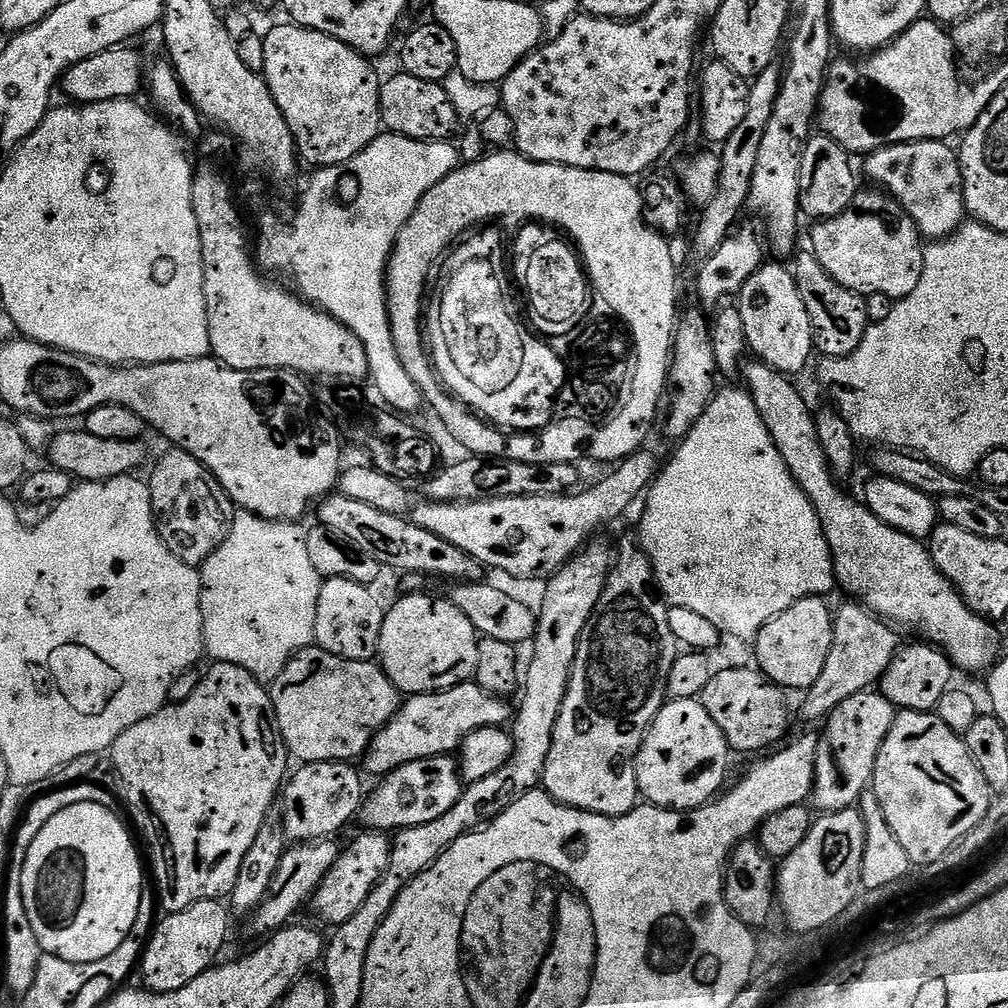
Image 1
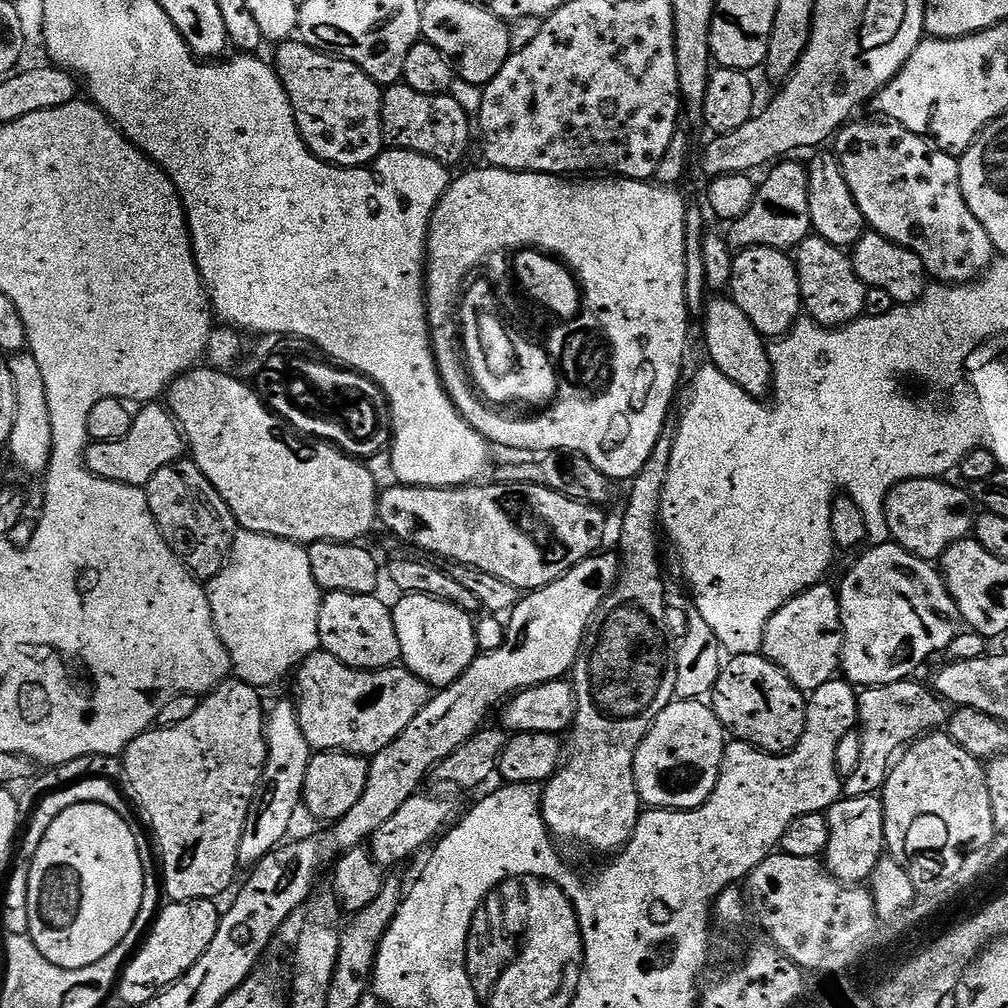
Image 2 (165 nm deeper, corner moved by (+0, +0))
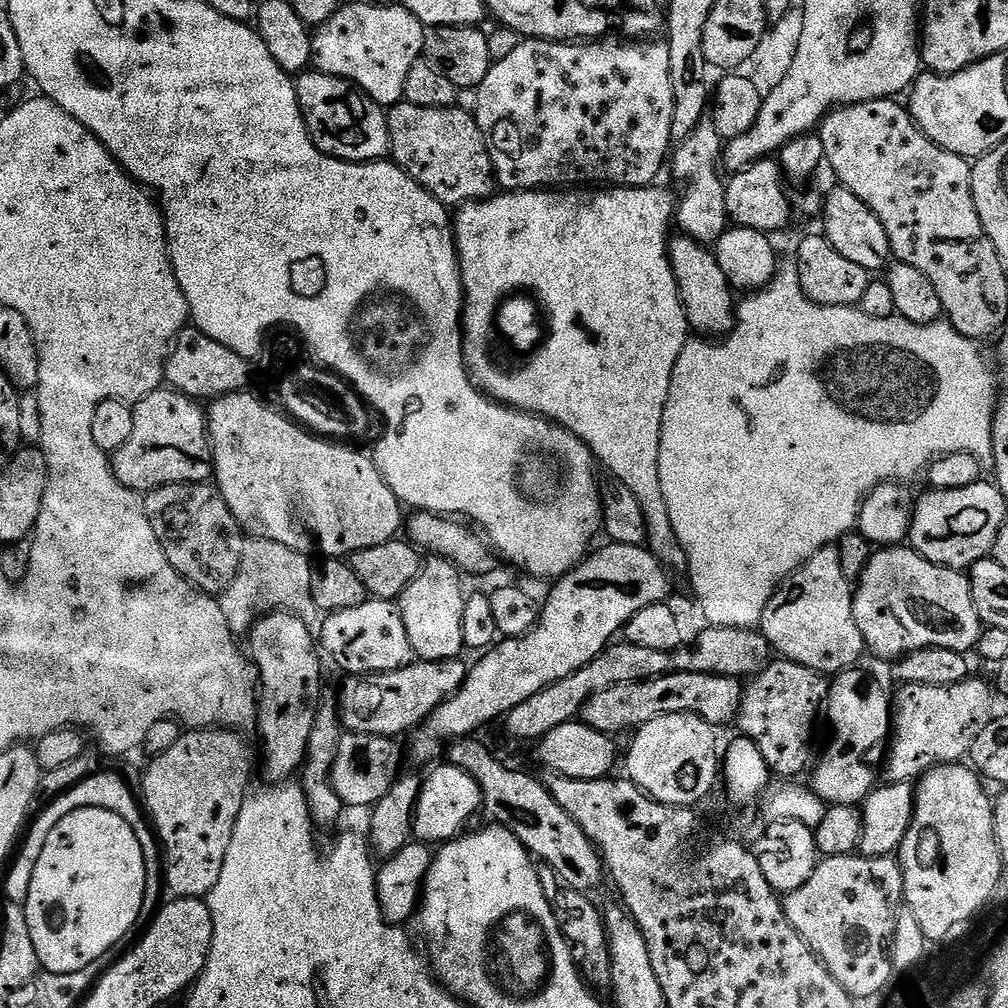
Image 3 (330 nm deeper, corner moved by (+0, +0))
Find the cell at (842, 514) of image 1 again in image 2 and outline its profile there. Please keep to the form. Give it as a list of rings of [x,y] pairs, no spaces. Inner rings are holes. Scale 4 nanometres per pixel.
[[[712,298],[705,303],[702,313],[704,319],[704,348],[708,351],[707,359],[734,386],[742,386],[746,394],[757,398],[769,395],[771,387],[771,364],[767,355],[765,337],[742,314],[742,310],[731,298]]]

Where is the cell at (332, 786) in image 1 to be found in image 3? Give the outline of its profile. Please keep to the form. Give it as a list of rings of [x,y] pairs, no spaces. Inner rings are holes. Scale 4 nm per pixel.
[[[345,731],[338,742],[338,758],[332,771],[332,785],[338,798],[349,809],[371,809],[401,775],[399,739]]]

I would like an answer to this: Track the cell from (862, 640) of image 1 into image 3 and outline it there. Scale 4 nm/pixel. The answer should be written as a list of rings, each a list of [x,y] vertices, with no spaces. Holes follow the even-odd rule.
[[[884,546],[873,551],[866,570],[855,585],[852,605],[865,649],[880,660],[896,662],[923,648],[945,648],[968,654],[980,643],[982,625],[978,610],[974,610],[971,579],[963,571],[931,564],[911,546]]]

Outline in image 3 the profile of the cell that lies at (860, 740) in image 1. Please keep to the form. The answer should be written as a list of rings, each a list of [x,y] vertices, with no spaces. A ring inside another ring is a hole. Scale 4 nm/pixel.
[[[965,678],[962,682],[958,682],[957,684],[949,684],[947,686],[943,684],[935,684],[934,686],[926,686],[925,684],[904,684],[903,687],[901,687],[901,692],[897,694],[897,696],[894,696],[894,703],[891,705],[890,708],[890,743],[887,745],[888,748],[888,765],[884,768],[884,776],[883,779],[887,781],[887,783],[890,784],[907,784],[909,782],[916,782],[919,781],[920,777],[924,775],[924,773],[928,772],[931,768],[939,768],[942,764],[954,764],[960,761],[963,761],[965,757],[969,755],[972,751],[972,747],[974,746],[974,742],[978,738],[978,734],[982,734],[982,730],[985,726],[988,725],[989,720],[993,719],[994,711],[992,712],[992,692],[993,689],[990,687],[988,689],[988,684],[984,680],[972,680],[973,678]]]

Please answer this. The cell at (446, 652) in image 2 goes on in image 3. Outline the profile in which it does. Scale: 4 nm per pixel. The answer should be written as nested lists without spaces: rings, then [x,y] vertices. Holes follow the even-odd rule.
[[[432,558],[421,567],[418,578],[410,582],[410,586],[403,592],[398,601],[398,607],[402,614],[402,622],[406,622],[406,634],[410,638],[410,646],[413,653],[420,660],[455,660],[465,651],[462,638],[462,610],[466,599],[462,573],[459,568],[448,560]]]

